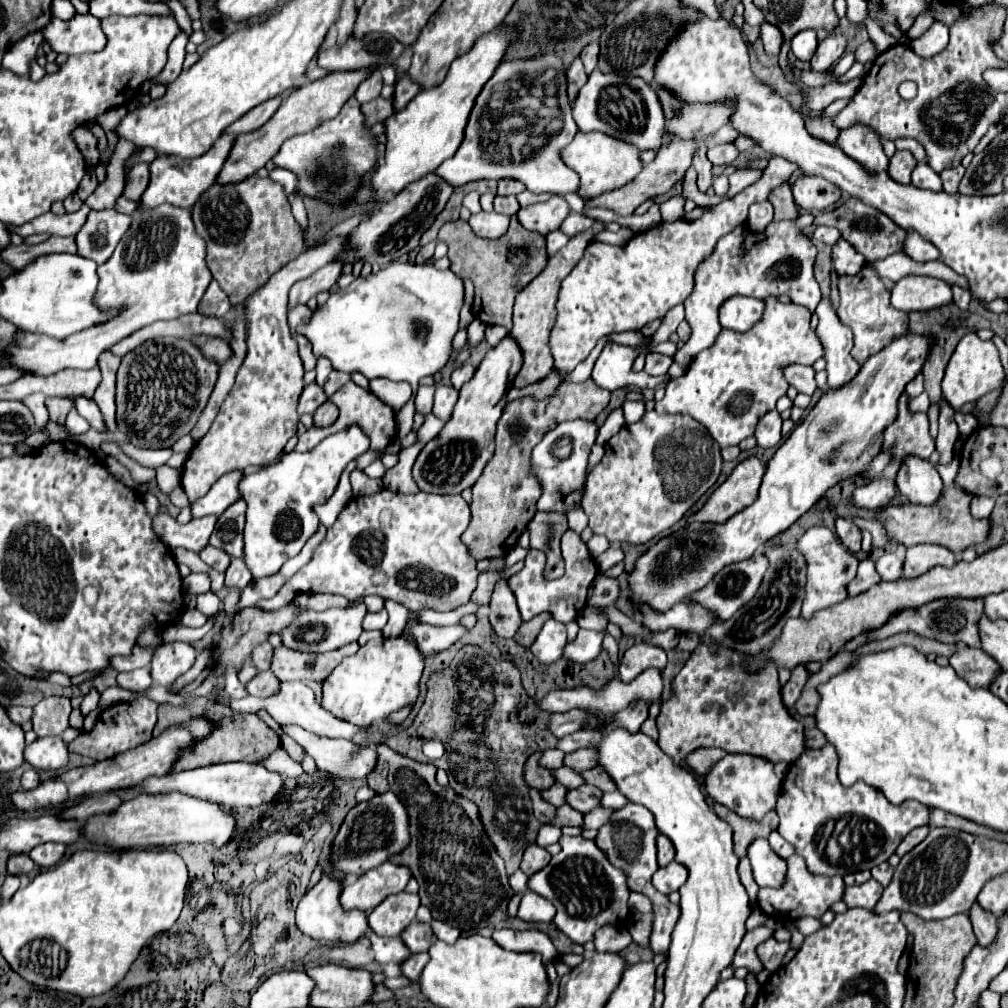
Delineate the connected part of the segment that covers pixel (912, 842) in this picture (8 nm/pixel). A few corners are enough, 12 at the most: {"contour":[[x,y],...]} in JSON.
{"contour":[[928,826],[912,830],[898,846],[896,854],[904,856],[928,836]]}

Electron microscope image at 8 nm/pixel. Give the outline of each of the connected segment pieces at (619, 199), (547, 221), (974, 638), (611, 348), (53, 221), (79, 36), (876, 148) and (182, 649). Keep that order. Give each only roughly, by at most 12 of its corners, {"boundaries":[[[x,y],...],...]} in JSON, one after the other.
{"boundaries":[[[672,140],[632,182],[586,200],[630,216],[668,192],[692,164],[694,140]],[[562,196],[518,210],[526,230],[548,234],[570,214]],[[944,598],[908,608],[864,632],[884,640],[916,632],[980,648],[984,598]],[[608,340],[594,370],[606,390],[622,386],[656,388],[670,374],[648,376],[632,370],[650,342],[628,348]],[[84,204],[74,214],[38,216],[6,230],[26,238],[46,232],[74,236],[82,228],[90,208]],[[52,18],[42,34],[54,52],[98,52],[106,44],[100,20]],[[856,122],[836,146],[870,172],[888,168],[880,136]],[[188,642],[160,644],[152,656],[152,680],[172,684],[192,668]]]}

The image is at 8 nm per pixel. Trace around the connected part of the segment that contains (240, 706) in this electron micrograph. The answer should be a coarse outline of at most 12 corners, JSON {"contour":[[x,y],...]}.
{"contour":[[282,682],[270,698],[231,701],[236,713],[268,710],[280,724],[352,738],[364,726],[326,712],[300,682]]}

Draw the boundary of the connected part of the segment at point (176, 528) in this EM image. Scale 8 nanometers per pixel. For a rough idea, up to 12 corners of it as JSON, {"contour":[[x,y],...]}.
{"contour":[[164,508],[154,532],[170,550],[200,552],[208,544],[216,516],[180,524]]}

